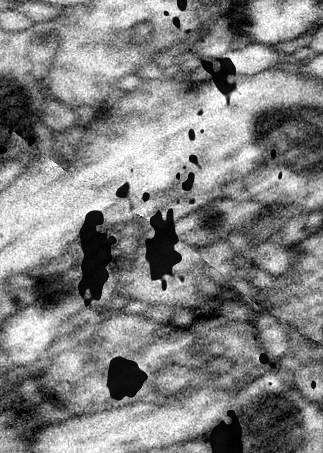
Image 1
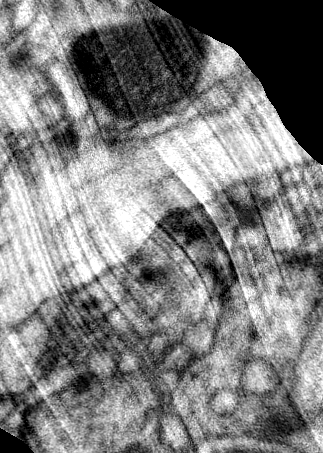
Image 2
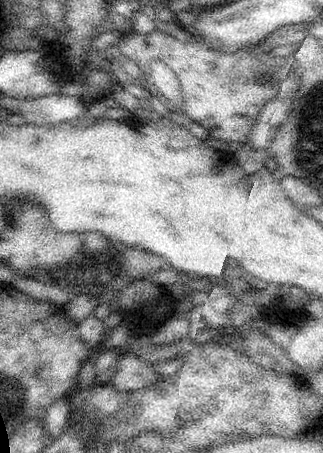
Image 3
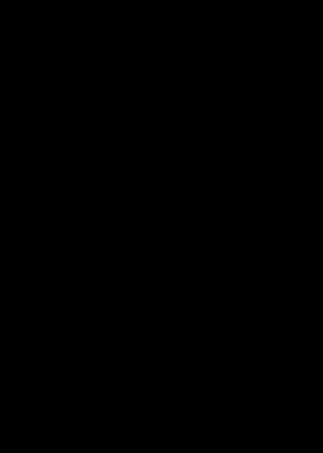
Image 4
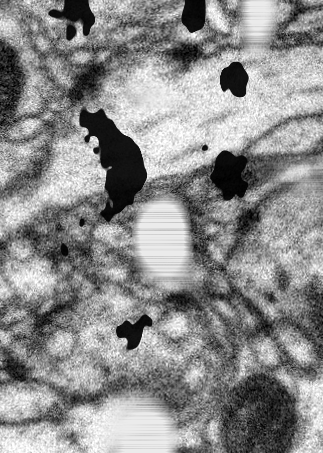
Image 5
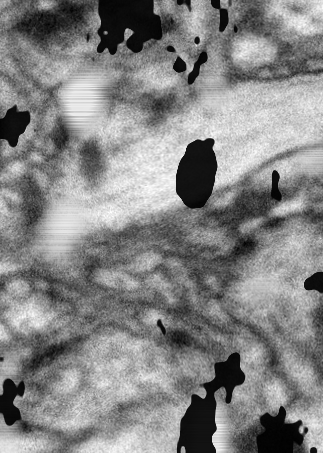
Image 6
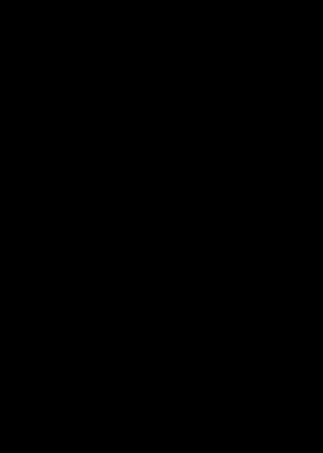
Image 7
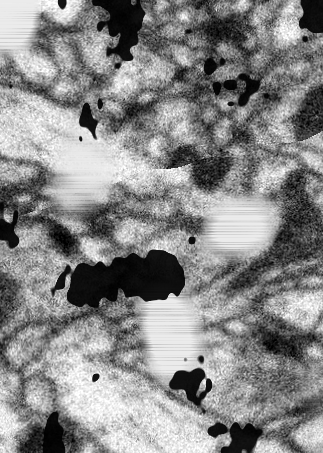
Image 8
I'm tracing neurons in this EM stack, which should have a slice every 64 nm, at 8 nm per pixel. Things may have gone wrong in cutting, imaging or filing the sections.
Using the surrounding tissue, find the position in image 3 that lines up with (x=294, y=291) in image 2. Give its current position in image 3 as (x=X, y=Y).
(x=274, y=404)

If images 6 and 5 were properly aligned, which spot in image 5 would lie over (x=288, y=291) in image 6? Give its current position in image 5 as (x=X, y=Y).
(x=283, y=265)

